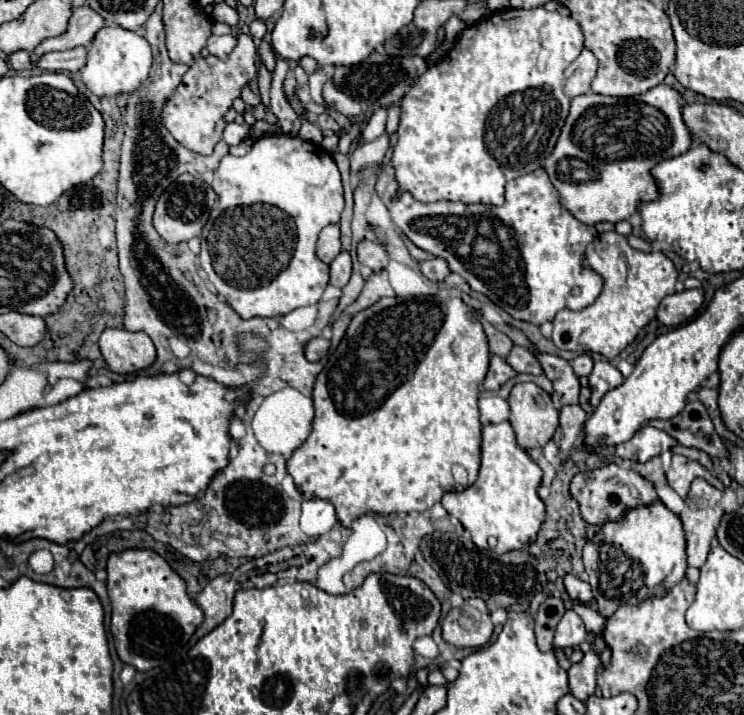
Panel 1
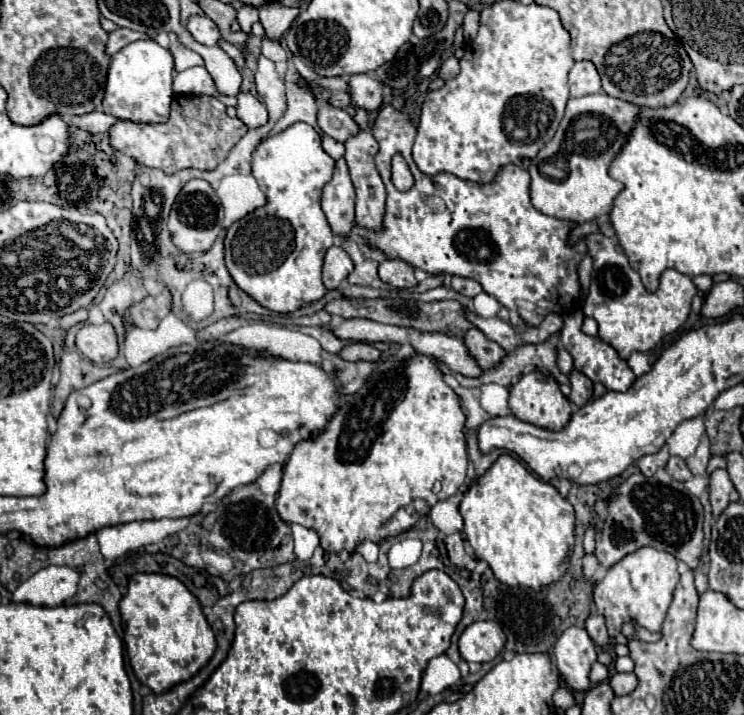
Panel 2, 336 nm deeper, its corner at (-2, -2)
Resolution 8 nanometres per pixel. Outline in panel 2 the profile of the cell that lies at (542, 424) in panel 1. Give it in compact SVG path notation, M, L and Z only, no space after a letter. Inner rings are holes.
M539 371L527 373L515 385L511 385L509 409L519 421L525 421L525 423L531 423L535 427L549 429L549 431L561 431L571 419L569 399L559 391L559 385L553 377L547 377L547 373L539 373Z

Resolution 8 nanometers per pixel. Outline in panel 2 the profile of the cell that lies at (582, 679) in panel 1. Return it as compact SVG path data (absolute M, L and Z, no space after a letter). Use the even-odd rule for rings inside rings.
M615 673L609 677L609 685L615 695L627 695L635 689L637 677L633 673Z

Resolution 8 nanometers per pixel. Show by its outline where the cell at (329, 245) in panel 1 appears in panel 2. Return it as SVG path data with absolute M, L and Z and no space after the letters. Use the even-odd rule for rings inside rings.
M333 245L327 249L325 253L325 261L323 261L323 283L327 289L337 289L339 281L345 279L353 269L353 261L349 259L349 255Z

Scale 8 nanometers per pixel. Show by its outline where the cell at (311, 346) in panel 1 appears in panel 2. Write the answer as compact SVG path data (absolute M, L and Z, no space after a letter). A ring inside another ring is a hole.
M363 341L349 343L347 347L341 349L339 355L345 361L377 361L379 359L379 351L373 345L363 343Z

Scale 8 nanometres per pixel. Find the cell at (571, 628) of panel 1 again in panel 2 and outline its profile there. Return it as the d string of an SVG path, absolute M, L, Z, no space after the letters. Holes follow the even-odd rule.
M569 627L555 643L555 665L567 687L575 691L589 689L589 669L597 661L597 649L589 633L581 627Z

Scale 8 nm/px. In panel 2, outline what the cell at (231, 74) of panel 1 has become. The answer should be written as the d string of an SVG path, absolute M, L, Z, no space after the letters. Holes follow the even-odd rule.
M177 95L171 103L171 113L165 123L135 123L119 121L111 127L111 145L147 167L175 173L179 169L215 169L231 151L231 147L247 133L247 125L227 115L227 107L209 95Z

